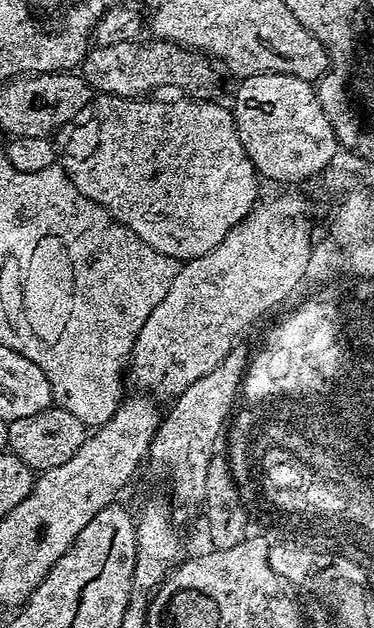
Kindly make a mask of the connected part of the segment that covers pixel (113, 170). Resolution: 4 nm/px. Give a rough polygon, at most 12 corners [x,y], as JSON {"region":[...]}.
{"region":[[105,95],[62,167],[155,252],[210,254],[261,199],[211,99]]}

